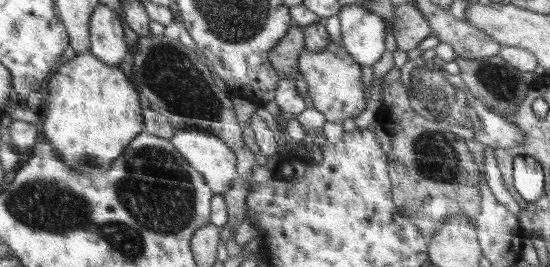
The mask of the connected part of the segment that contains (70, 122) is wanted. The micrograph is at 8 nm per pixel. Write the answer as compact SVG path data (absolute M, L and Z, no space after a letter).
M94 52L77 54L50 81L46 139L75 168L100 166L109 170L145 132L147 102L134 84L120 67L106 65Z

